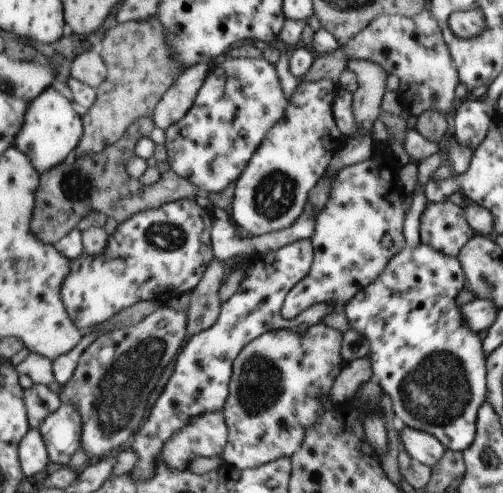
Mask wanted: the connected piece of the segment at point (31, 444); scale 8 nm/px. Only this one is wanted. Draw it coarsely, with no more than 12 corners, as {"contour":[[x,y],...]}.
{"contour":[[31,428],[19,446],[26,476],[51,461],[40,429]]}

